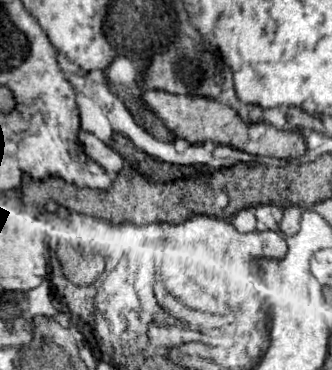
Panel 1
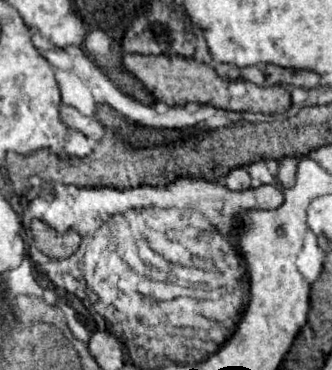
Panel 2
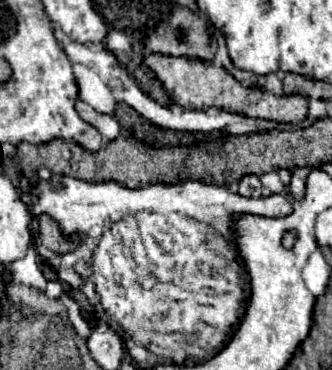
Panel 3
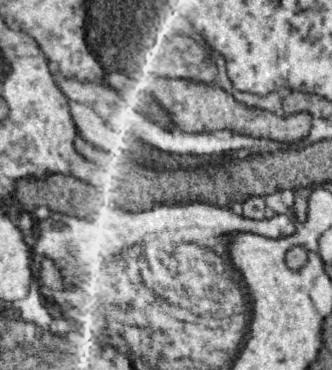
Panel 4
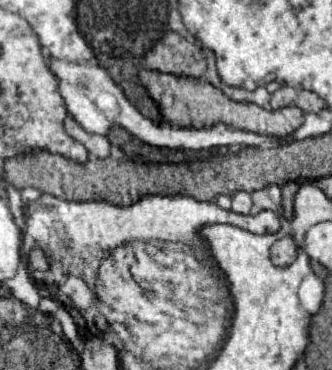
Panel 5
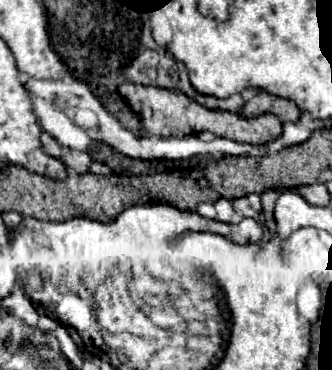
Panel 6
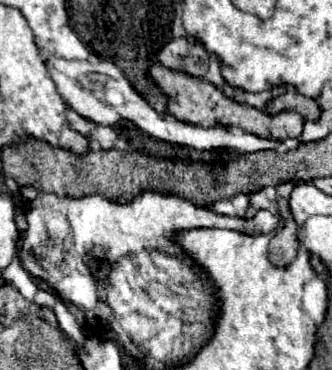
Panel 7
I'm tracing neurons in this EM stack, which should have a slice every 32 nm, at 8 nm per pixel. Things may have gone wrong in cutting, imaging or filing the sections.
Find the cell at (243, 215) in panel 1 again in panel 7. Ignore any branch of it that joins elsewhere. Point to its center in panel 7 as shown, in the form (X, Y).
(241, 202)

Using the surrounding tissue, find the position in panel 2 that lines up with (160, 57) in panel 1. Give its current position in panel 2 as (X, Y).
(131, 22)

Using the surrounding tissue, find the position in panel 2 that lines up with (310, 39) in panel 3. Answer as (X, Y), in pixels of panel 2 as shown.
(289, 27)

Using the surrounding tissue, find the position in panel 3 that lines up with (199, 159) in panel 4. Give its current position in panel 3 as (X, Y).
(197, 135)

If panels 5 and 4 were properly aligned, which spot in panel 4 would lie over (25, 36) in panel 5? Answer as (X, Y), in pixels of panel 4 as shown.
(33, 54)

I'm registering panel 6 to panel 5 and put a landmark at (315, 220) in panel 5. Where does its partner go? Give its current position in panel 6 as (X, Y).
(297, 227)

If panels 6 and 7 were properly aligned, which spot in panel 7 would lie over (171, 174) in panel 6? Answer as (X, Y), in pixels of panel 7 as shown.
(191, 166)

